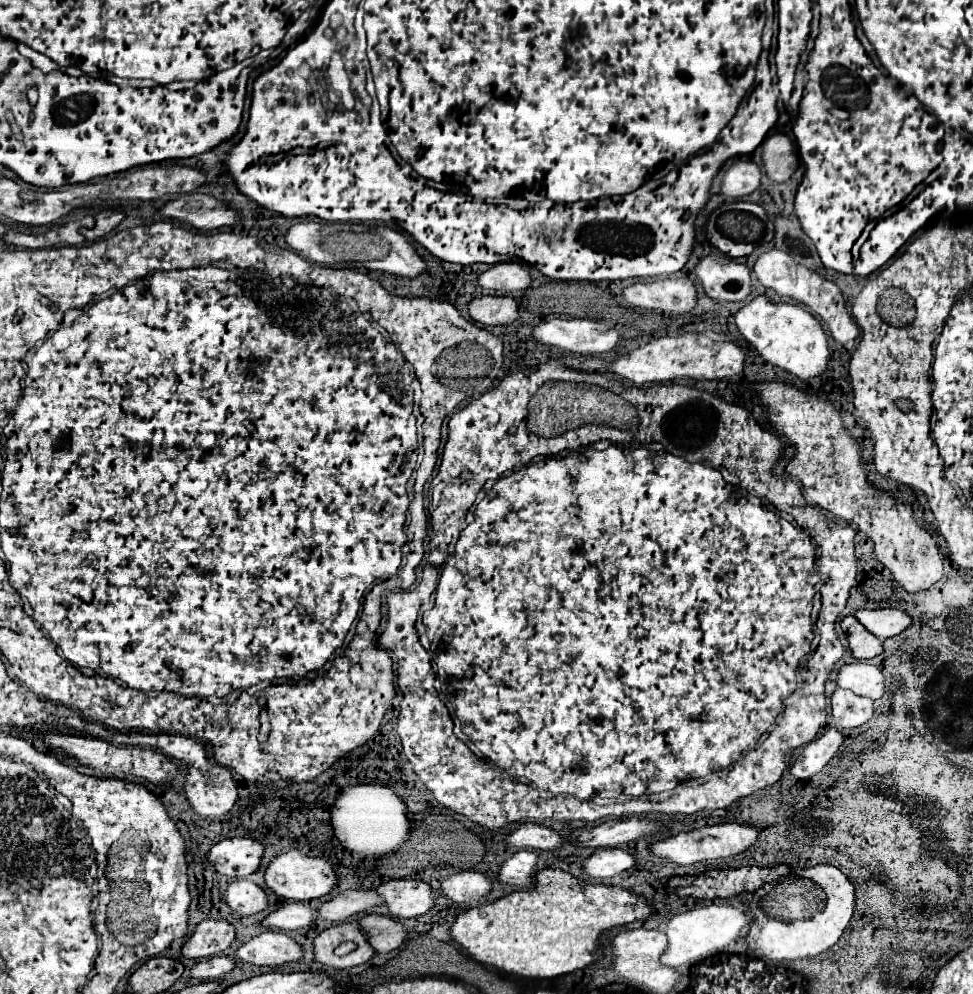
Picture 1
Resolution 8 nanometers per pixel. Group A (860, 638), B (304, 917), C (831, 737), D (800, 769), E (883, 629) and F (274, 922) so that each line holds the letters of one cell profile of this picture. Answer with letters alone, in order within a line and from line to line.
A
B F
C D
E

